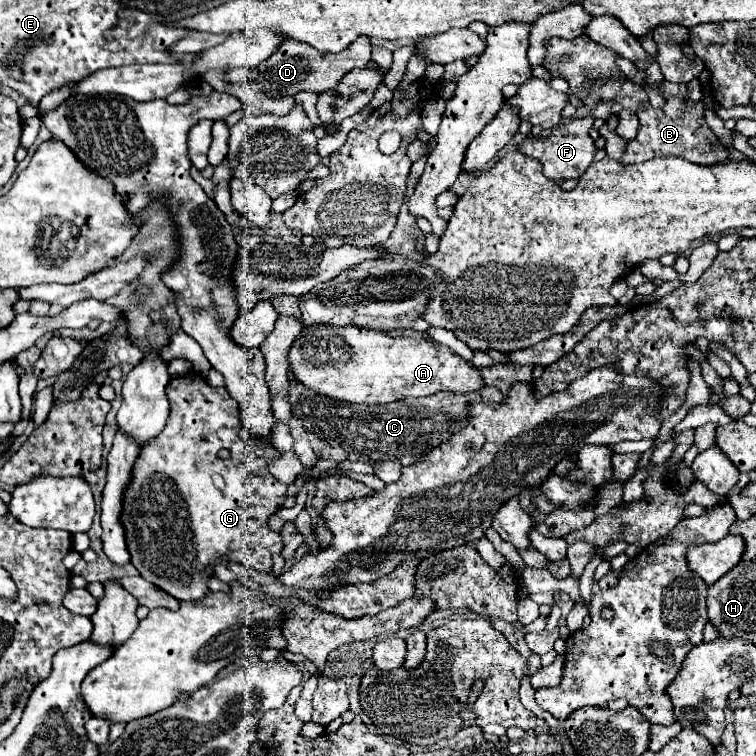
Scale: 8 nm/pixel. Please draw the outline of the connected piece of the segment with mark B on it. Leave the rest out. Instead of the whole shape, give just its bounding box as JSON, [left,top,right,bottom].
[620,96,728,166]

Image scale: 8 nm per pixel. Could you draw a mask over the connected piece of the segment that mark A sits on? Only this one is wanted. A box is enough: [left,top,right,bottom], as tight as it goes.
[288,326,484,404]

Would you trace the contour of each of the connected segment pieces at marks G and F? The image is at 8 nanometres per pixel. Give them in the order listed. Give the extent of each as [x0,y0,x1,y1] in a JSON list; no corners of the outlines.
[[122,372,286,602],[518,114,596,186]]

